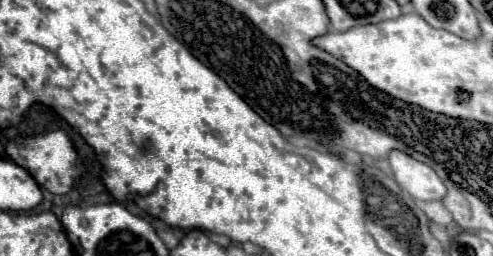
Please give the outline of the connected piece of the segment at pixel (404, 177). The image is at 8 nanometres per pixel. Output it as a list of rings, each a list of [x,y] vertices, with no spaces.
[[[392,151],[388,161],[396,183],[414,199],[440,201],[446,195],[446,185],[432,167],[408,157],[402,151]]]

